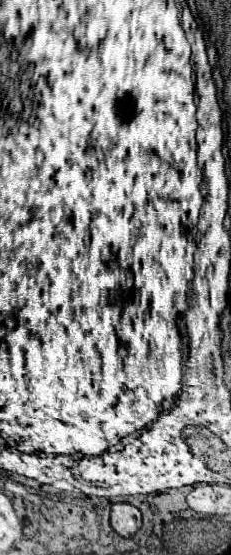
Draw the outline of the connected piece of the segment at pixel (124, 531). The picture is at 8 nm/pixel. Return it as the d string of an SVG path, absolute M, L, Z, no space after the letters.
M115 503L111 507L111 527L121 537L133 537L141 527L141 511L129 503Z

